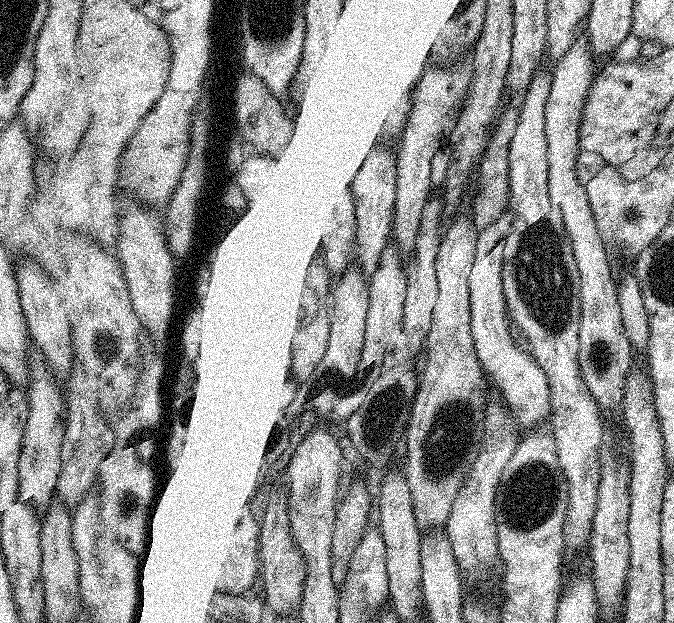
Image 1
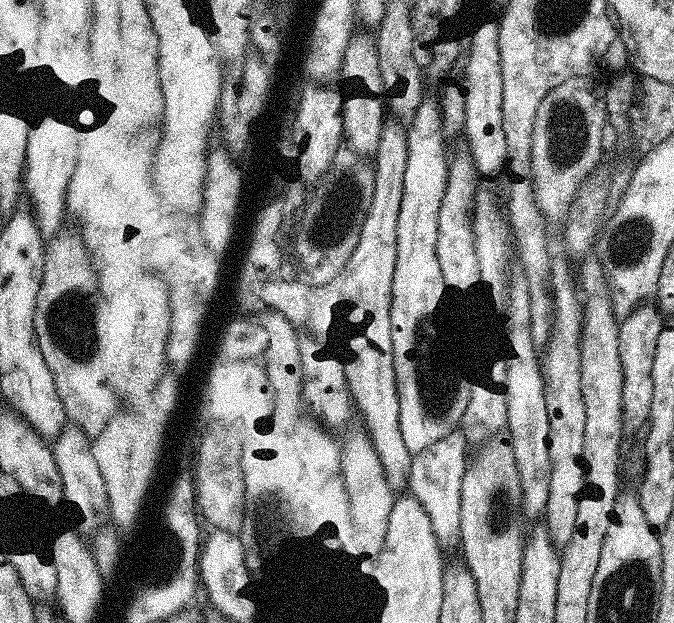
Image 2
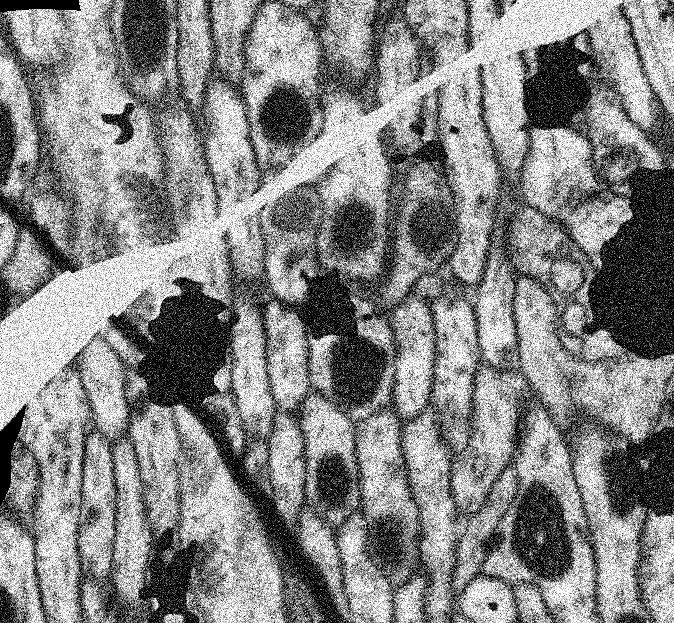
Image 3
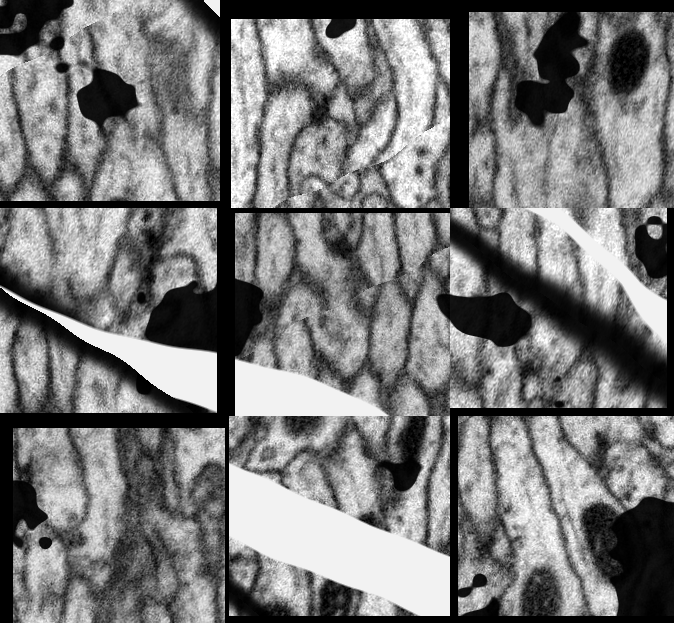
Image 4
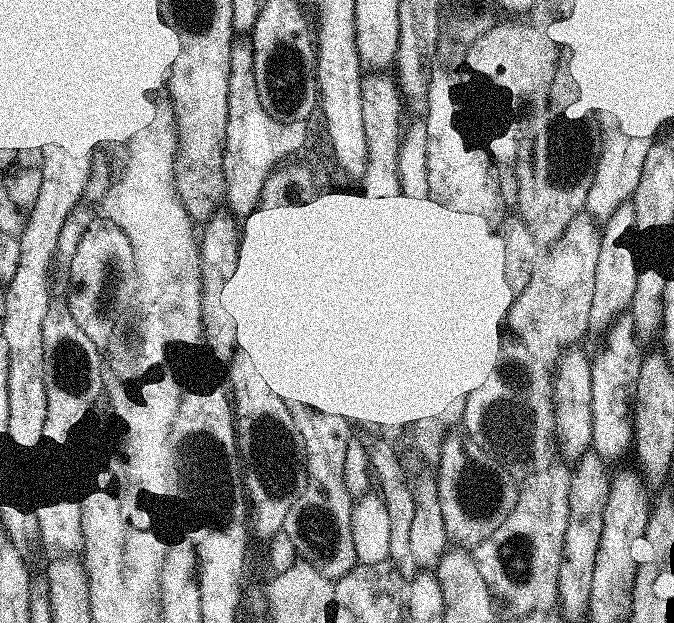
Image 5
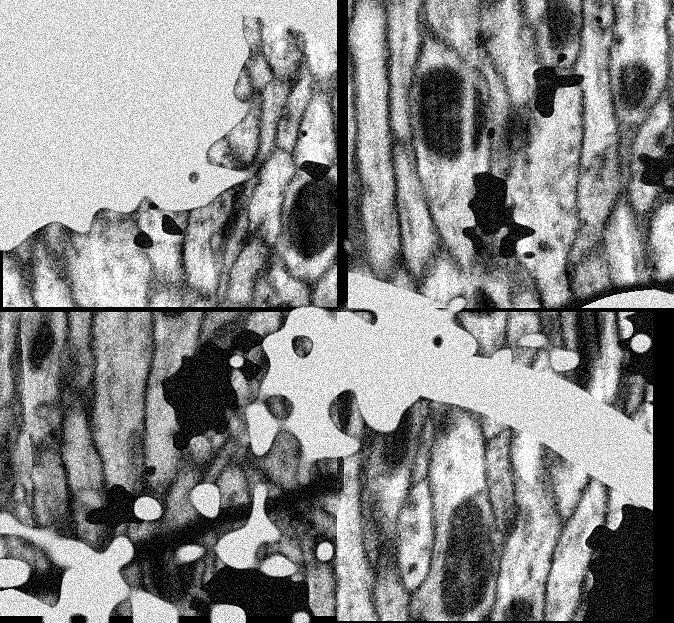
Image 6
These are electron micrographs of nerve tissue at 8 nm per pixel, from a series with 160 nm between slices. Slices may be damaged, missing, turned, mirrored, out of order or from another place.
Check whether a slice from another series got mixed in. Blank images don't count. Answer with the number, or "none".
none

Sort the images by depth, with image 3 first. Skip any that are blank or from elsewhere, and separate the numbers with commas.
3, 4, 6, 5, 1, 2

